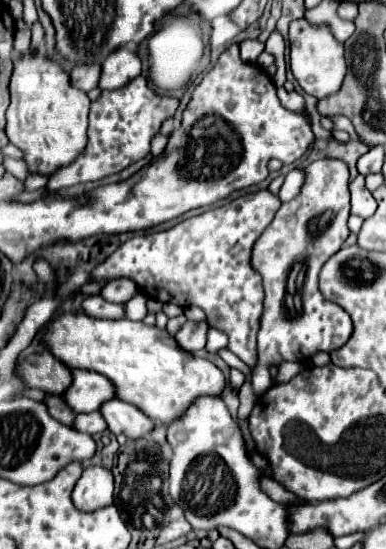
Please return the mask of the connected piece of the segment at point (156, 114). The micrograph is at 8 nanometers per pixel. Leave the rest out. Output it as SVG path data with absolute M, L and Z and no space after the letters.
M139 75L125 87L115 91L101 91L99 99L91 103L87 145L69 165L59 167L47 183L47 189L63 189L87 181L99 181L107 175L119 173L133 161L143 159L149 153L151 137L159 131L161 123L175 115L179 99L163 97L149 87L147 77Z

